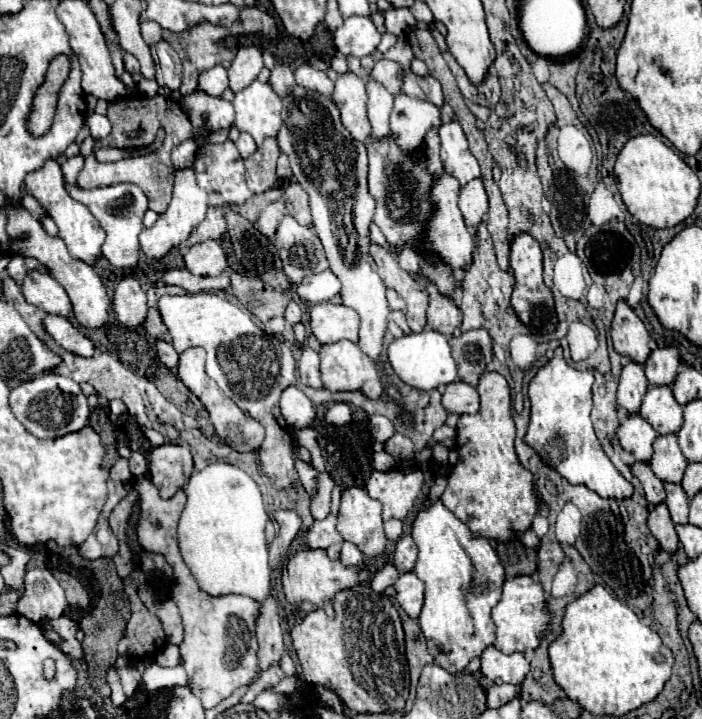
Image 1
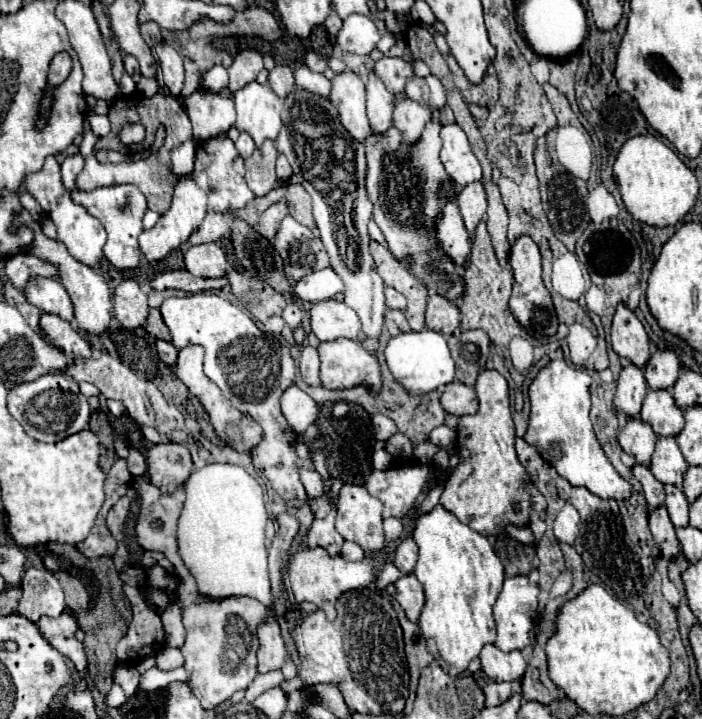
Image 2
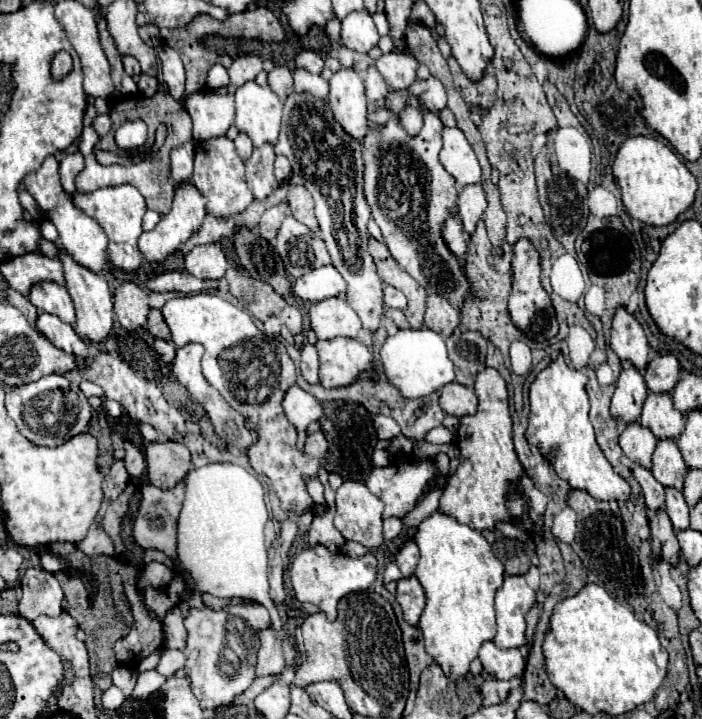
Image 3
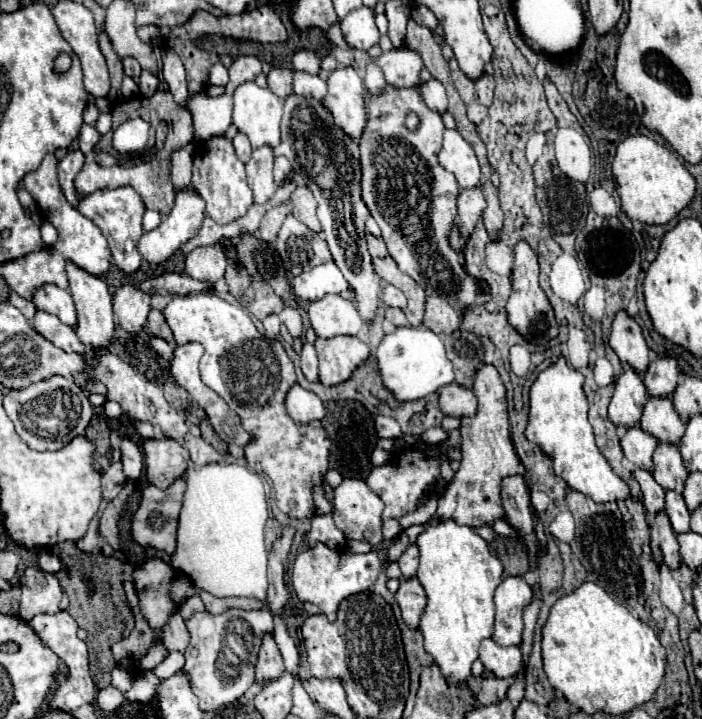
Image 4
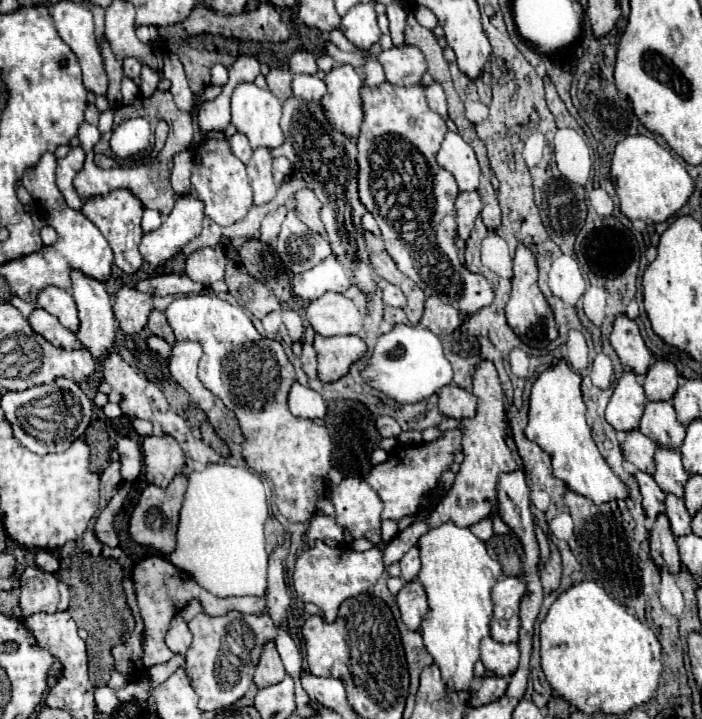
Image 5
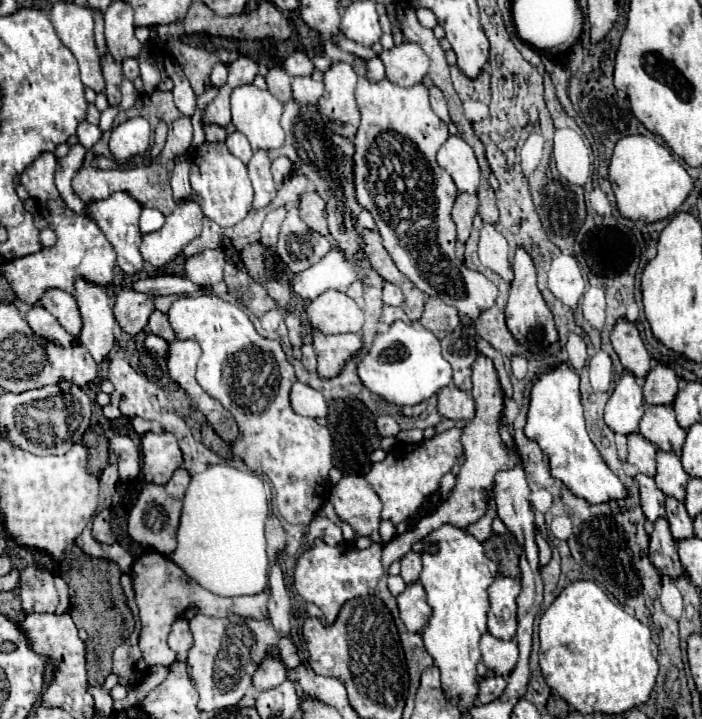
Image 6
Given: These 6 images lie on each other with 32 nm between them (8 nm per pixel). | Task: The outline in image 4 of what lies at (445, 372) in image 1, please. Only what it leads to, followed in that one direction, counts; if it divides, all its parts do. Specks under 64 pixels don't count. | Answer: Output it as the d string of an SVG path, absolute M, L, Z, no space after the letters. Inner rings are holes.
M400 326L392 334L386 334L378 344L376 364L382 386L400 402L426 398L454 380L452 362L446 358L440 336L424 326L418 328Z

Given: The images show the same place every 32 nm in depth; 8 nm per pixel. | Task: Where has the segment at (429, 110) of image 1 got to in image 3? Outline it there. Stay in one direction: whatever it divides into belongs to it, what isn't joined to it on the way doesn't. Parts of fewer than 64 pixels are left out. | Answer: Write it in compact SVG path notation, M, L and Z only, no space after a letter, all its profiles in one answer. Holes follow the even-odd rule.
M404 108L402 112L400 112L400 120L402 120L402 128L408 132L408 134L416 134L416 132L420 132L420 128L422 128L422 120L424 120L424 114L420 112L420 110L416 110L416 108Z

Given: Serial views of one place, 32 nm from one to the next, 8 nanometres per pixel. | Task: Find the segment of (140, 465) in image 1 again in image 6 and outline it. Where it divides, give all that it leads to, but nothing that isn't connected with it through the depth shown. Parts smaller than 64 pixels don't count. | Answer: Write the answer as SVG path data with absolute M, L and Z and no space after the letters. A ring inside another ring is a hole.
M114 434L108 438L110 442L110 450L118 456L118 470L120 470L120 478L126 480L134 480L140 474L140 452L138 446L122 434Z

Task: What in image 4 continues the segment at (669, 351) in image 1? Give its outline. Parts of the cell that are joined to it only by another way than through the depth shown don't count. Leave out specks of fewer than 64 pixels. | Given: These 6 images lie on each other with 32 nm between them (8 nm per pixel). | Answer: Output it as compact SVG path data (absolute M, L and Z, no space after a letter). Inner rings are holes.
M656 358L644 374L644 386L648 396L670 398L678 386L678 376L680 372L674 358Z

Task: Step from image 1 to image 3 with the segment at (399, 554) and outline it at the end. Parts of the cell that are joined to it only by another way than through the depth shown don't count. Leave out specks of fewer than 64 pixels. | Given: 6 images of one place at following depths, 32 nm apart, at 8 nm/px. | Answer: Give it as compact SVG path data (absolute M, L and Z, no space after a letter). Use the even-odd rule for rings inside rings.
M408 540L408 542L402 546L400 554L396 556L396 564L398 564L398 568L402 570L404 578L408 578L408 576L414 574L416 566L418 566L418 546L416 546L416 542Z

